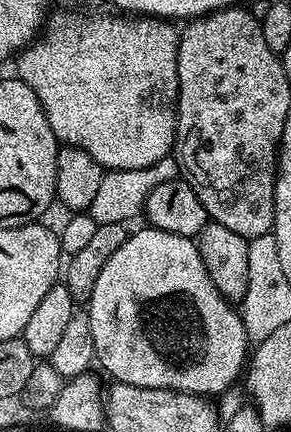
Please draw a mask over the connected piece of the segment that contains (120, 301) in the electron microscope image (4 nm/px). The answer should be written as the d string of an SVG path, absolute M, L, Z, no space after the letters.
M142 227L142 231L134 230L111 261L103 265L103 273L99 273L89 298L87 314L97 350L96 362L99 367L101 363L110 380L119 383L220 397L238 382L241 366L246 366L251 351L240 310L215 289L215 281L211 281L193 239L160 231L158 227Z

